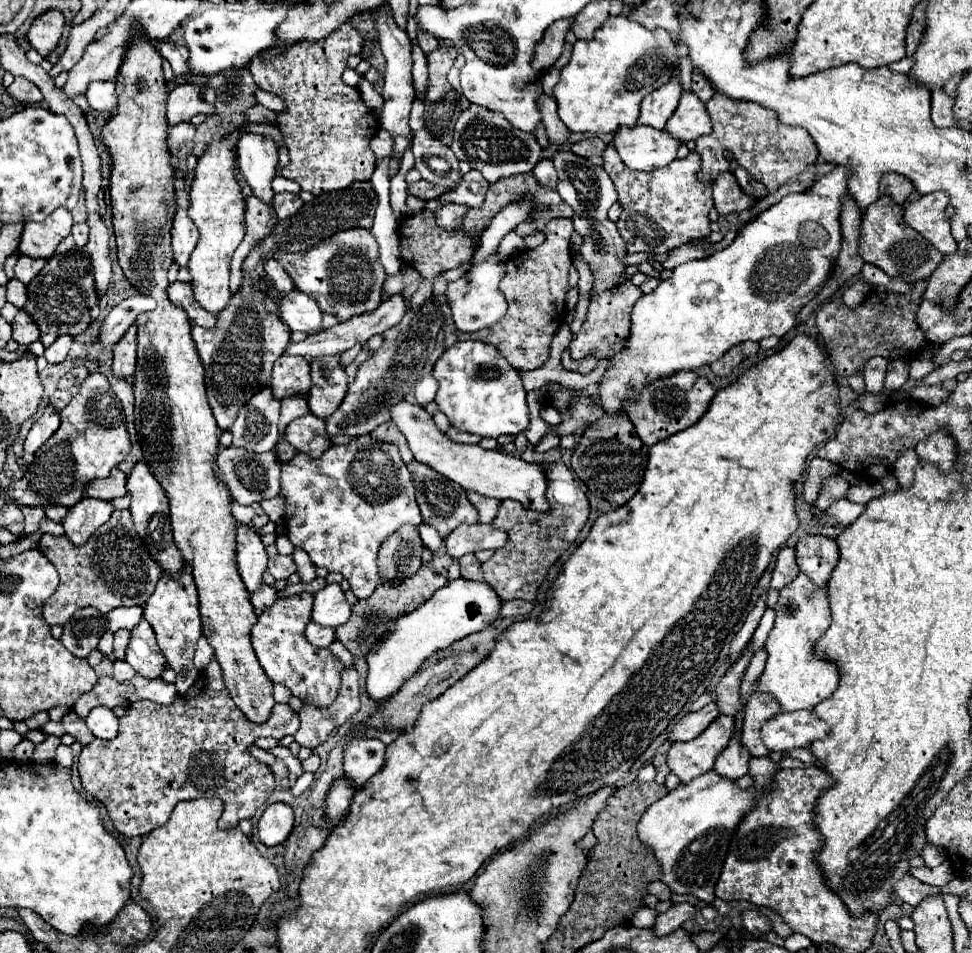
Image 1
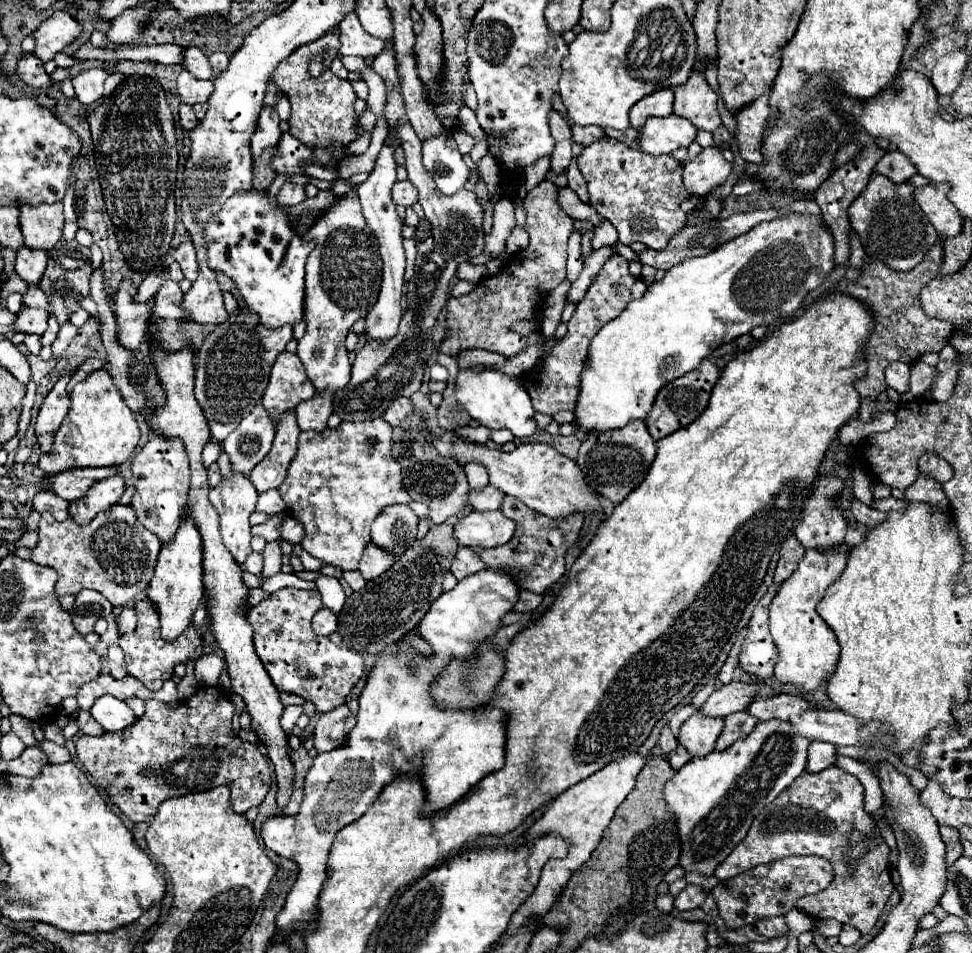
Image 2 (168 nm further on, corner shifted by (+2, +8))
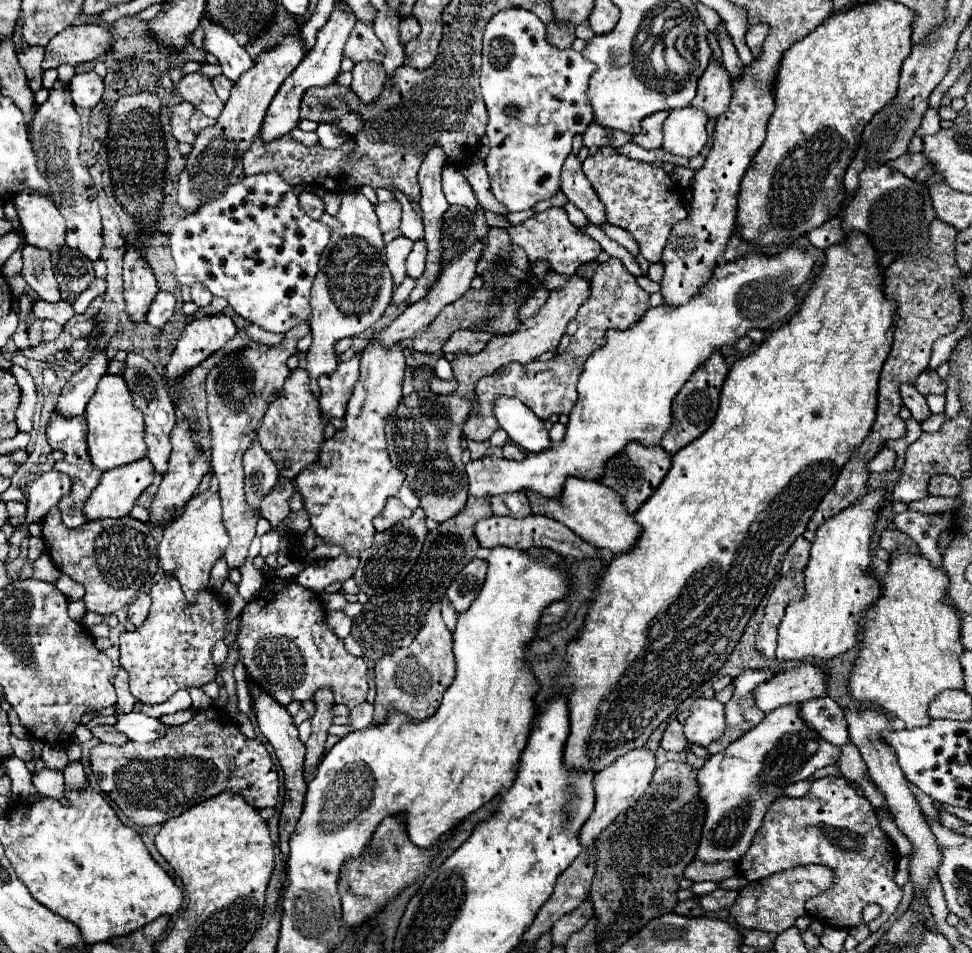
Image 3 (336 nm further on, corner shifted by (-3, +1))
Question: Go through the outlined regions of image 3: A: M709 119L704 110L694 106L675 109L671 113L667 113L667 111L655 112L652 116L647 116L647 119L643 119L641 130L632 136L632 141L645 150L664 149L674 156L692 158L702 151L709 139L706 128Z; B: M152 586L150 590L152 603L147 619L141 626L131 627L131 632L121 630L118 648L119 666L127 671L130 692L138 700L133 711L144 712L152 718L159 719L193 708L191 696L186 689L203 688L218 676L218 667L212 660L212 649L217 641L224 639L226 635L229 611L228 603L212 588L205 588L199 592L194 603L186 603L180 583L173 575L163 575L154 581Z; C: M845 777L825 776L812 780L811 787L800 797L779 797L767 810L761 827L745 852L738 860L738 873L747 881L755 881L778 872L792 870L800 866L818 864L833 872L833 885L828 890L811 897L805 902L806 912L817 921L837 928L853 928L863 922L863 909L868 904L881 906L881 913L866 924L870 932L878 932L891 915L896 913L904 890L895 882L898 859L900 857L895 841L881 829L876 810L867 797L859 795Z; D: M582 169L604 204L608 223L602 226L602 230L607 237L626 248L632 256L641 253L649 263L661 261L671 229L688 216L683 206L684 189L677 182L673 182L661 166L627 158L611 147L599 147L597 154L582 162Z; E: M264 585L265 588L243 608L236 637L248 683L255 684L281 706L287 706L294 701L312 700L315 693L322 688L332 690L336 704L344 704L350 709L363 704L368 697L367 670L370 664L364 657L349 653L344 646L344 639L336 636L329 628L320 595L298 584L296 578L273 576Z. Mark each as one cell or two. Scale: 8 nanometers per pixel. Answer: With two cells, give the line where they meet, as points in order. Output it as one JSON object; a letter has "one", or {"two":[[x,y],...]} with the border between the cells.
{"A":{"two":[[669,113],[662,124],[662,148]]},"B":{"two":[[185,689],[177,690],[166,700],[154,705],[137,701]]},"C":"one","D":{"two":[[608,223],[626,229],[638,244],[640,252]]},"E":"one"}

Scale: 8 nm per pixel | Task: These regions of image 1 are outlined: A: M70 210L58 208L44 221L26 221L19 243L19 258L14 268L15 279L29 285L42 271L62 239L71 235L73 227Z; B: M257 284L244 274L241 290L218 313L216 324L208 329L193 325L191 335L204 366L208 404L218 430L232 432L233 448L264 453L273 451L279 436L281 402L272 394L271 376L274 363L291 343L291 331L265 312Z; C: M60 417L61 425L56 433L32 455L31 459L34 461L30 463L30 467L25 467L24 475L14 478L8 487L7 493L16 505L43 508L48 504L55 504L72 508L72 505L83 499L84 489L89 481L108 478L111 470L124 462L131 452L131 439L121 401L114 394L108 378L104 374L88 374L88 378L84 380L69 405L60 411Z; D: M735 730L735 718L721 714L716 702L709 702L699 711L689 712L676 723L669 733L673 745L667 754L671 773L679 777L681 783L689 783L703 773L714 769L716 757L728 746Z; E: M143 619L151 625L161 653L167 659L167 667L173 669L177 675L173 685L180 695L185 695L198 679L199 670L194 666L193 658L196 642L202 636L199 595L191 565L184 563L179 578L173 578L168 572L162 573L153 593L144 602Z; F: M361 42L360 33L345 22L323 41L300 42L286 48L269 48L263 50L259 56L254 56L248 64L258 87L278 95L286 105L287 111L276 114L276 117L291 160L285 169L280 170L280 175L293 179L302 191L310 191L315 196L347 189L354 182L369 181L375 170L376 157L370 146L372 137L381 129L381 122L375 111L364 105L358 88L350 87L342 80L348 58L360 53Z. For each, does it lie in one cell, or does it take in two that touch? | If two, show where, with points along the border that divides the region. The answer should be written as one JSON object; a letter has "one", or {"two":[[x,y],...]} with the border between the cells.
{"A":{"two":[[19,254],[26,254],[33,258],[44,258],[46,260]]},"B":{"two":[[269,387],[265,386],[256,392],[239,410],[232,423],[231,430]]},"C":"one","D":{"two":[[721,714],[693,738],[673,744]]},"E":"one","F":"one"}

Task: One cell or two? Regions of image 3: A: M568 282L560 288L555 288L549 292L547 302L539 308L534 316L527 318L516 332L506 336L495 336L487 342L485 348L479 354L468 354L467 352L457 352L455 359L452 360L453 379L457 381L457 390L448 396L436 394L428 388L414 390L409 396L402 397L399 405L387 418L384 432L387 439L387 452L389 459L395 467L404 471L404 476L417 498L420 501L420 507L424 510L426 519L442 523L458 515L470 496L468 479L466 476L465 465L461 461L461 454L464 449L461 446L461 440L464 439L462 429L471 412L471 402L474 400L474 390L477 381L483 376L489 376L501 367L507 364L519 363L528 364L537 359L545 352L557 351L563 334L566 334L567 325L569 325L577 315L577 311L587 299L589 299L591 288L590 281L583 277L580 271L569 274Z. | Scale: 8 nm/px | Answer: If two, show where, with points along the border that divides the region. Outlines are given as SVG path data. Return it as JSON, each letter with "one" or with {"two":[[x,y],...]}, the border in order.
{"A":"one"}

